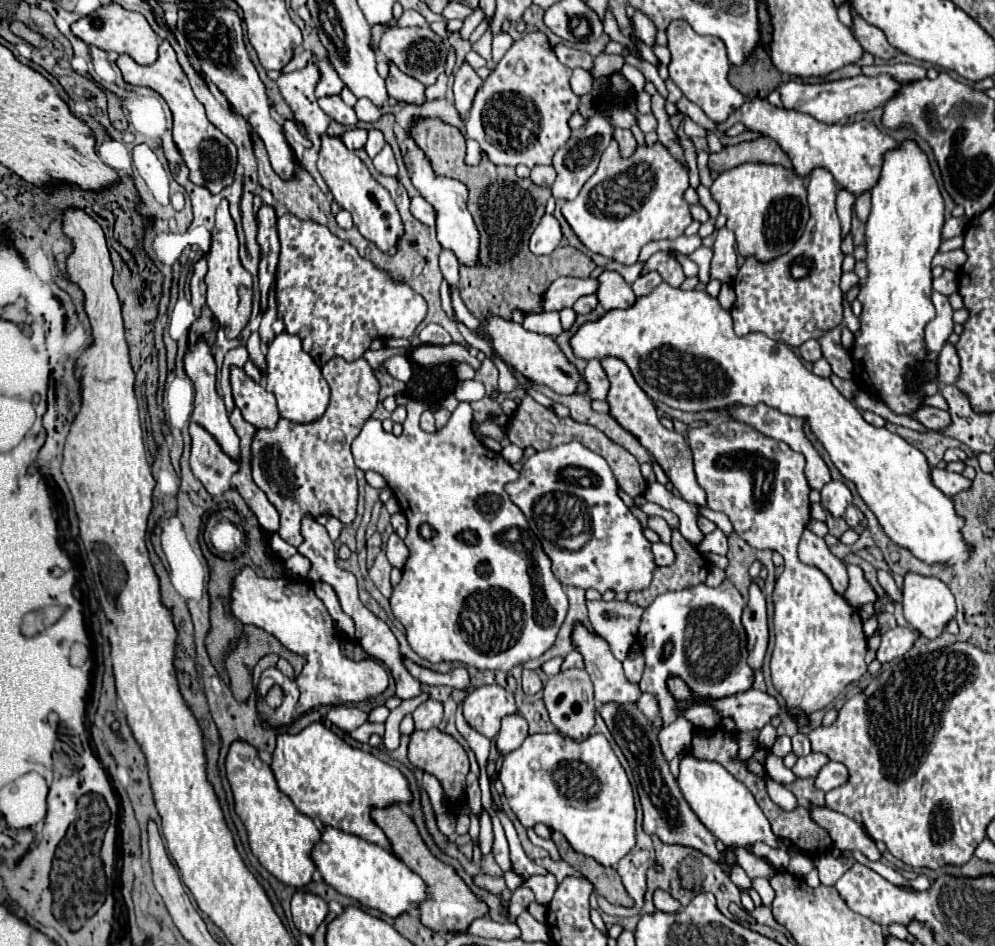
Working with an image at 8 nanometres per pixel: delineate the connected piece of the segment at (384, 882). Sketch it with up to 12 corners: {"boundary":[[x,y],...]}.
{"boundary":[[324,827],[312,859],[330,887],[392,919],[428,899],[398,857]]}

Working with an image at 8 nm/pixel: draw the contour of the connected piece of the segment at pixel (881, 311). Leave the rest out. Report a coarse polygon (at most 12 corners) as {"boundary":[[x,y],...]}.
{"boundary":[[914,141],[866,221],[854,381],[896,415],[940,393],[924,327],[944,201]]}

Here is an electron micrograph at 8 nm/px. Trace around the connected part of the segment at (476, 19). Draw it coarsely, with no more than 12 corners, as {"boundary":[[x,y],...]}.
{"boundary":[[478,7],[464,19],[460,31],[462,37],[468,35],[486,19],[484,11]]}

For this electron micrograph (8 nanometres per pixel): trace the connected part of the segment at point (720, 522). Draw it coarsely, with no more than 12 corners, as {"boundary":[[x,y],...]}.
{"boundary":[[698,507],[706,519],[716,523],[726,535],[734,531],[732,523],[724,513]]}

